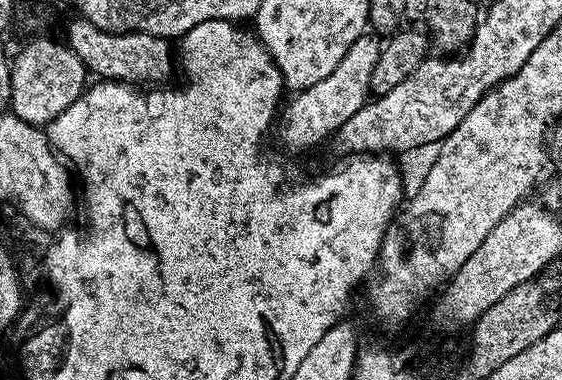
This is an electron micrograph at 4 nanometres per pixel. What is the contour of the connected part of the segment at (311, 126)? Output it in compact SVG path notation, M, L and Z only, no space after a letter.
M373 34L361 35L352 41L352 47L340 60L340 65L324 77L324 81L316 81L308 89L297 92L290 104L287 102L280 111L280 127L282 123L282 139L290 147L302 151L305 147L314 147L326 138L337 136L340 125L352 117L371 98L372 69L382 52L382 43Z

